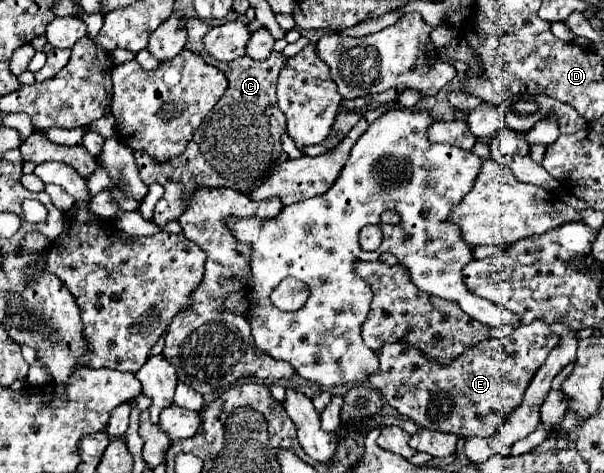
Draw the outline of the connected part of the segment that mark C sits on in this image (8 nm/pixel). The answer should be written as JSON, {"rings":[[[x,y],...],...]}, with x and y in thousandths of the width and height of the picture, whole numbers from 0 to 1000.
{"rings":[[[325,34],[308,38],[311,55],[311,93],[308,106],[334,114],[338,127],[364,144],[381,182],[364,216],[341,241],[331,271],[321,275],[321,292],[298,330],[288,330],[275,342],[258,342],[238,317],[222,321],[232,376],[238,389],[262,385],[272,393],[272,414],[255,440],[255,469],[272,478],[278,465],[295,465],[305,448],[308,410],[325,397],[387,397],[401,410],[414,410],[454,355],[460,355],[470,317],[464,288],[474,279],[474,249],[457,224],[457,165],[474,135],[474,123],[464,110],[450,110],[440,127],[417,127],[414,118],[394,123],[387,131],[361,131],[338,101],[338,76],[354,55],[354,47],[331,42]]]}

